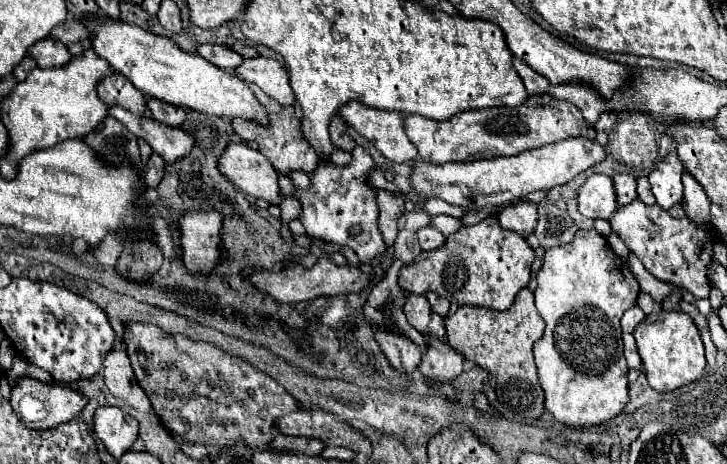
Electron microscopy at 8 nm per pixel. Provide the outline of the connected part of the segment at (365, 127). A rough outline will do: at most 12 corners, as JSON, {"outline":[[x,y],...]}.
{"outline":[[351,100],[343,120],[387,160],[411,162],[417,148],[403,114]]}

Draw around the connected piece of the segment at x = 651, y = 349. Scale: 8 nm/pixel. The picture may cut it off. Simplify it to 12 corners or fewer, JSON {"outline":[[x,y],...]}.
{"outline":[[683,312],[633,332],[649,386],[671,392],[705,374],[699,330]]}

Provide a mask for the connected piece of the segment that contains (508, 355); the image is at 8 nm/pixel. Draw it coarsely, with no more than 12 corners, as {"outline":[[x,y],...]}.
{"outline":[[529,288],[503,312],[459,306],[453,350],[495,376],[497,400],[543,414],[533,342],[545,322]]}

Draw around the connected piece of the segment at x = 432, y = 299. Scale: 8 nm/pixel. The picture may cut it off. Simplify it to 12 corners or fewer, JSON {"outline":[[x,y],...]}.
{"outline":[[427,292],[431,310],[445,318],[449,300]]}

